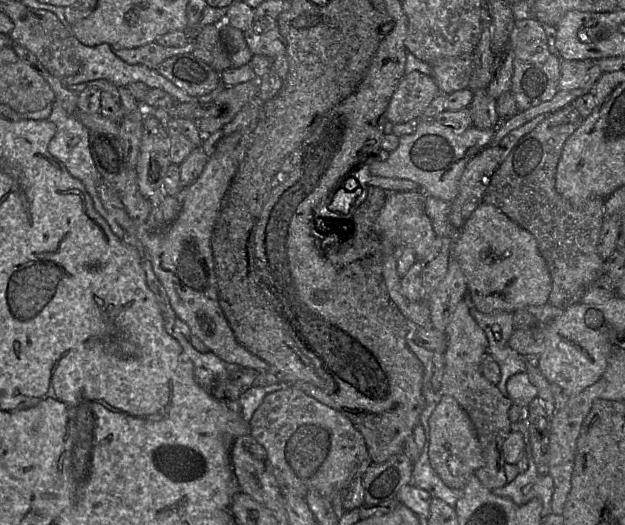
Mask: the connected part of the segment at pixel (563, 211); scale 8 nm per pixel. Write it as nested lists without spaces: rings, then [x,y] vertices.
[[[574,103],[547,114],[541,123],[515,144],[507,158],[494,173],[483,197],[483,203],[498,208],[535,237],[552,278],[552,291],[548,302],[561,309],[581,301],[588,288],[604,274],[606,263],[598,252],[598,241],[604,219],[603,198],[591,197],[585,203],[573,206],[556,190],[556,171],[563,147],[566,140],[582,124],[583,119]]]

